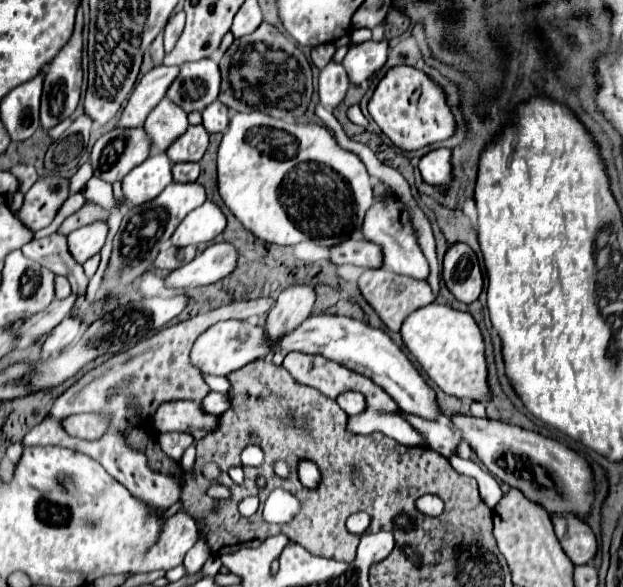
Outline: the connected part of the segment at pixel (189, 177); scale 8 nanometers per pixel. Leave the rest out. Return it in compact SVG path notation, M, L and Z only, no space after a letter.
M174 163L172 165L172 175L174 175L174 181L178 183L188 183L188 181L196 181L198 175L200 175L200 165L198 163Z

